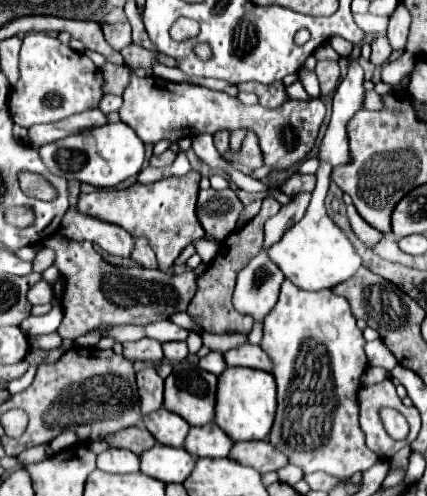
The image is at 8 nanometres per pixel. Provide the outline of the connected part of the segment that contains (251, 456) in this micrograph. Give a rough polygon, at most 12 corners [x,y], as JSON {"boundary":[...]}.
{"boundary":[[267,440],[235,442],[229,458],[261,474],[287,458]]}

